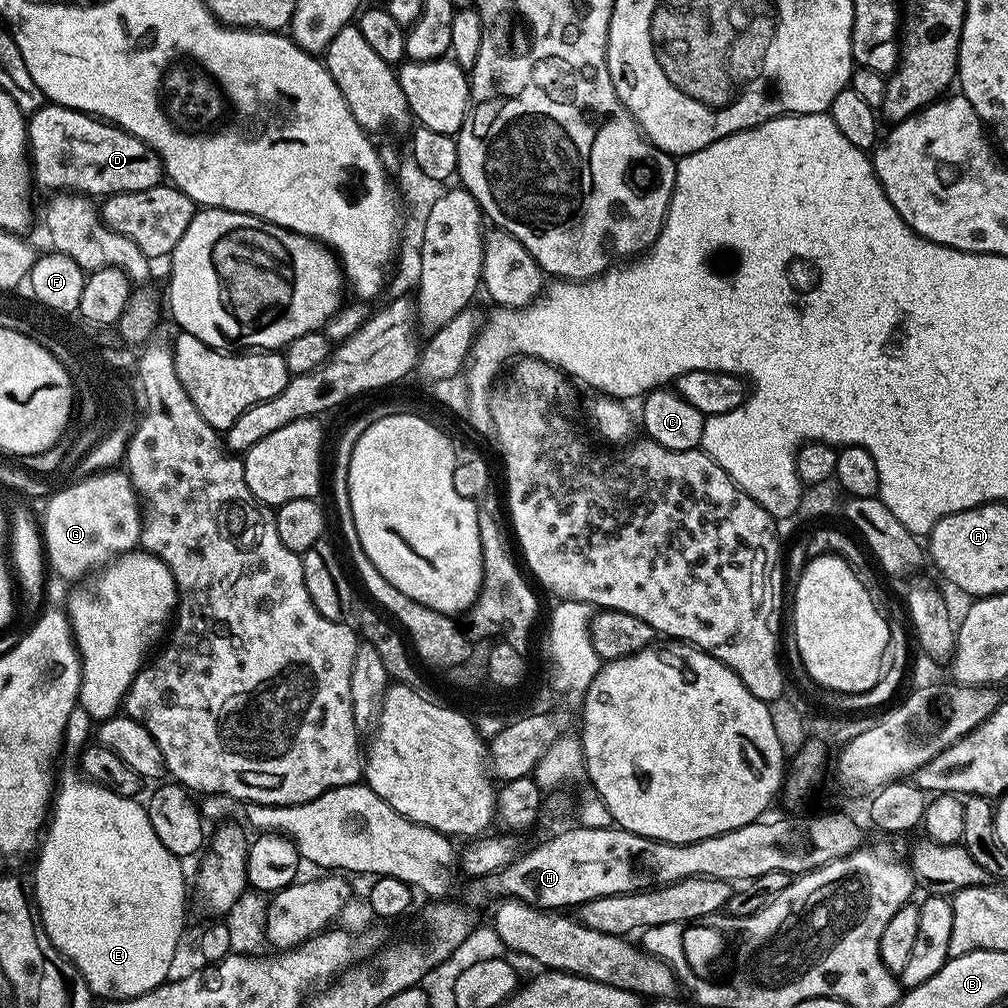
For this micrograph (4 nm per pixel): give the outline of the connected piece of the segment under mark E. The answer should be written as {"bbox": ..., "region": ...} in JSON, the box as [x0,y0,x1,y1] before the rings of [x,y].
{"bbox":[30,772,184,1000],"region":[[[73,772],[66,773],[61,780],[59,777],[58,787],[50,805],[50,819],[47,821],[46,831],[38,848],[40,857],[36,860],[36,873],[32,876],[32,884],[30,880],[30,892],[34,897],[40,927],[48,935],[53,946],[80,971],[93,997],[128,1000],[131,996],[141,996],[154,990],[169,979],[168,971],[176,960],[176,947],[179,946],[180,935],[184,932],[184,868],[180,865],[183,863],[181,857],[170,854],[170,850],[166,850],[166,846],[158,842],[154,826],[150,826],[148,809],[139,799],[114,794],[114,790],[103,788],[101,784],[94,784],[83,775]]]}

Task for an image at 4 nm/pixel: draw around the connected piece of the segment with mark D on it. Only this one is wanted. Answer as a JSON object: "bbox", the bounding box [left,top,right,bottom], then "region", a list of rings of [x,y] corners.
{"bbox":[27,102,165,198],"region":[[[45,102],[37,112],[27,117],[28,122],[28,156],[30,157],[30,176],[40,188],[45,188],[48,194],[57,192],[78,192],[93,198],[107,198],[119,192],[134,190],[150,190],[155,184],[165,179],[164,166],[156,153],[147,148],[134,134],[79,112],[61,104]]]}

